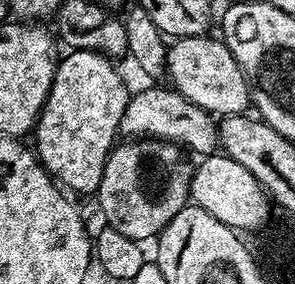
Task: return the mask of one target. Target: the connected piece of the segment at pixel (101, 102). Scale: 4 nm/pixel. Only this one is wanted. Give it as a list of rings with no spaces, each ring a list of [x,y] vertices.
[[[79,50],[67,54],[69,56],[56,65],[48,101],[36,122],[34,150],[49,176],[65,189],[96,194],[100,191],[102,170],[117,143],[130,93],[121,69],[109,57],[100,52]]]

